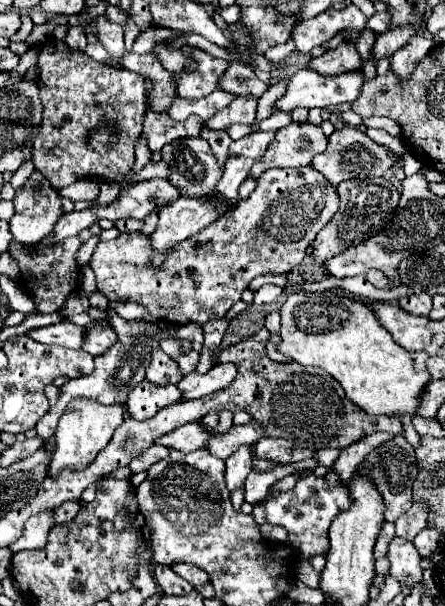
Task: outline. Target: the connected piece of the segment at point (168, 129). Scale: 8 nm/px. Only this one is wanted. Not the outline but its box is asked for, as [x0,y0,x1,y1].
[141,108,205,154]

